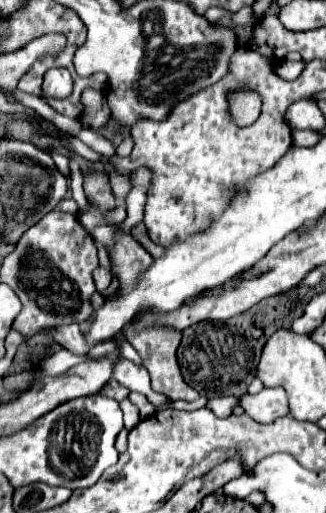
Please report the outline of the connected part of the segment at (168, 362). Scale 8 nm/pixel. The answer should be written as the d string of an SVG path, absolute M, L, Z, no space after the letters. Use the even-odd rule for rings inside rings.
M152 314L150 318L138 318L138 322L134 322L134 326L126 326L126 330L122 330L126 334L126 338L130 338L130 344L136 348L136 352L142 358L144 368L150 374L152 380L152 390L158 394L168 396L170 400L196 400L200 394L190 388L182 374L180 374L180 365L177 359L177 350L182 339L182 333L177 330L158 330L158 326L150 326L150 320L160 318L162 314ZM138 326L146 326L146 330L142 330L142 334L134 334L134 330L138 330Z

